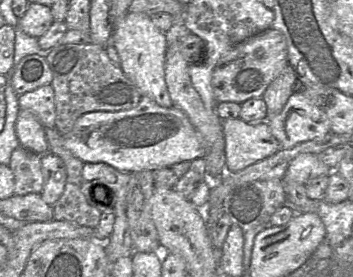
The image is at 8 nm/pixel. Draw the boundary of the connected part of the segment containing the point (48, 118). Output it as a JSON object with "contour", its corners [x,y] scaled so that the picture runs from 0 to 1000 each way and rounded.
{"contour":[[[144,303],[57,343],[51,365],[57,397],[96,412],[125,458],[156,462],[159,379]]]}

